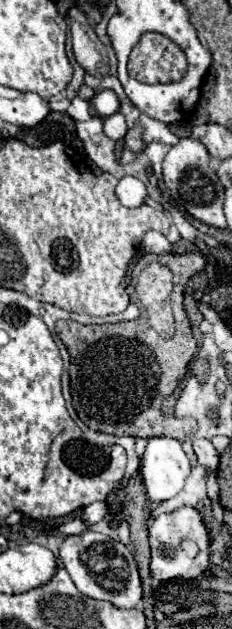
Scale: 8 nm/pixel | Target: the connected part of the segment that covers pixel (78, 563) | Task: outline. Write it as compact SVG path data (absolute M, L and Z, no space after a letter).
M94 531L82 535L70 535L64 539L60 547L60 559L64 563L64 569L70 573L74 585L78 587L78 591L84 593L86 597L108 601L118 609L132 609L142 599L140 577L132 553L122 543L110 539L108 535Z

